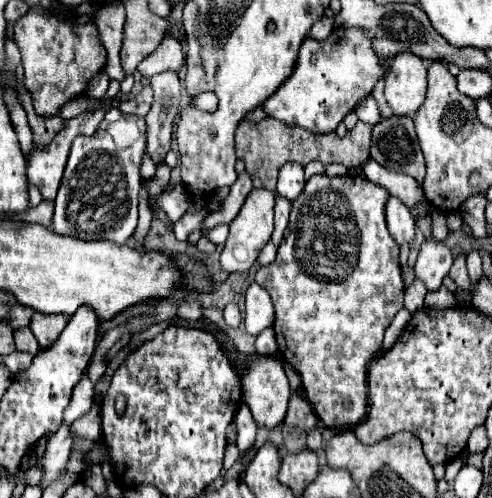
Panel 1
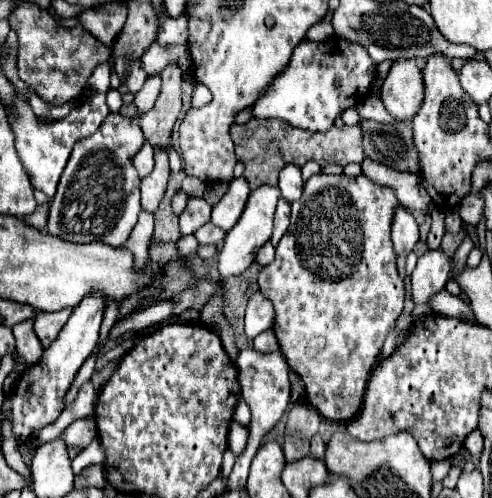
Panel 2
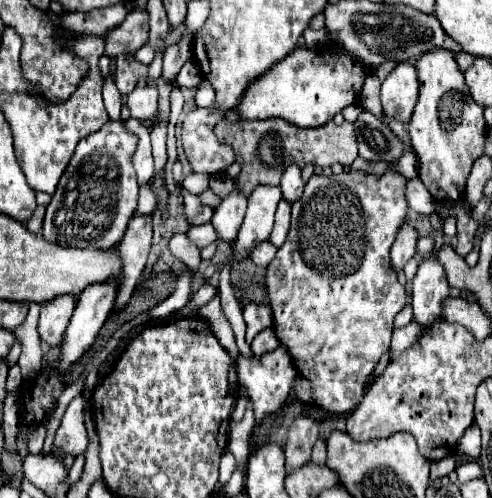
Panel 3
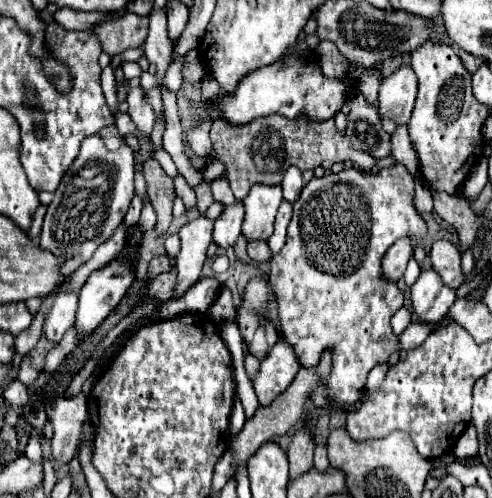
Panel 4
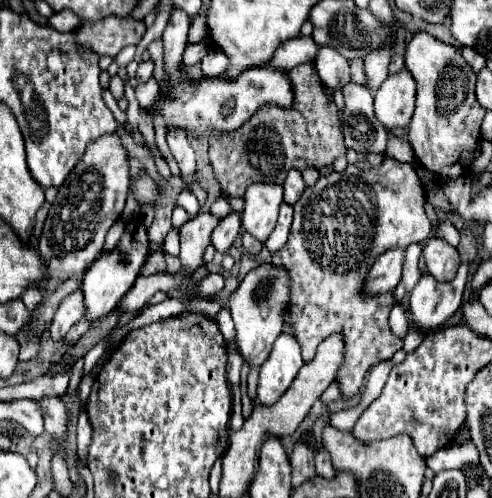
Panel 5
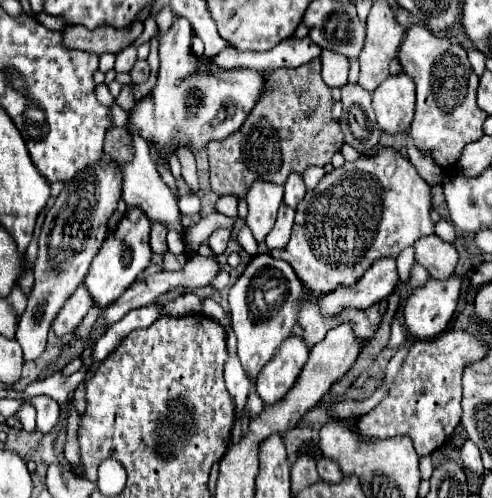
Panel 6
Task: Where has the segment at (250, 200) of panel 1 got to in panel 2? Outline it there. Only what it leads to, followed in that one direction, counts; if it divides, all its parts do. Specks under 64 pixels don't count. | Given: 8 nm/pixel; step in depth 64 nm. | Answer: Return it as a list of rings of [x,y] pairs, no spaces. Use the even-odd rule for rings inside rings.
[[[260,186],[260,188],[250,192],[246,208],[244,208],[240,220],[236,222],[236,228],[232,228],[232,232],[226,234],[224,248],[220,250],[218,270],[220,270],[222,278],[242,274],[254,262],[258,248],[262,248],[270,240],[270,236],[272,236],[272,216],[274,216],[274,208],[276,208],[278,198],[280,198],[280,190],[274,188],[274,186]]]

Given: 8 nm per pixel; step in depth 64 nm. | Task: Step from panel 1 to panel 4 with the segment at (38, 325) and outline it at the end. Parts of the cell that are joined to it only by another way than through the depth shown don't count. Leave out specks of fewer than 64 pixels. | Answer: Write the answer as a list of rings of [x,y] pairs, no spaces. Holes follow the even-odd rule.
[[[74,292],[54,296],[52,306],[44,316],[44,336],[54,344],[60,342],[64,332],[72,328],[76,310],[78,310],[78,296]]]

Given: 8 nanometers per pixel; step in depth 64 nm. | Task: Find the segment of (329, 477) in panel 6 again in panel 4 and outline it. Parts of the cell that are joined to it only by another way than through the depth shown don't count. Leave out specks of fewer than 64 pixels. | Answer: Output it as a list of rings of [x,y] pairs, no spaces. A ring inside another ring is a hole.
[[[316,446],[316,450],[314,450],[314,468],[316,470],[320,470],[320,472],[324,472],[326,468],[328,468],[330,464],[328,464],[328,456],[326,456],[326,446]]]

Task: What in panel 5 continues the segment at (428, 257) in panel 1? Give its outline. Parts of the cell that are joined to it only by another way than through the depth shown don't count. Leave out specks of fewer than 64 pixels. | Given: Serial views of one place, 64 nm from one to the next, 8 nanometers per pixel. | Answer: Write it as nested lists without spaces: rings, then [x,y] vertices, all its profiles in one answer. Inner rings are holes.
[[[462,262],[453,281],[440,282],[424,274],[410,292],[412,322],[420,330],[440,328],[460,306],[468,278],[468,262]]]

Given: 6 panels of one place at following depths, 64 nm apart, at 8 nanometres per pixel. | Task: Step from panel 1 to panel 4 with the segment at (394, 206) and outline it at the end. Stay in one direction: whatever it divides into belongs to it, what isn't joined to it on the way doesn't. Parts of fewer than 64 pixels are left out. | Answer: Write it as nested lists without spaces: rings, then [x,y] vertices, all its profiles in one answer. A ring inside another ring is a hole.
[[[400,238],[396,240],[396,244],[392,244],[392,248],[386,252],[384,260],[382,260],[382,272],[388,280],[396,282],[404,270],[406,270],[406,262],[412,258],[414,254],[414,244],[410,238]]]

